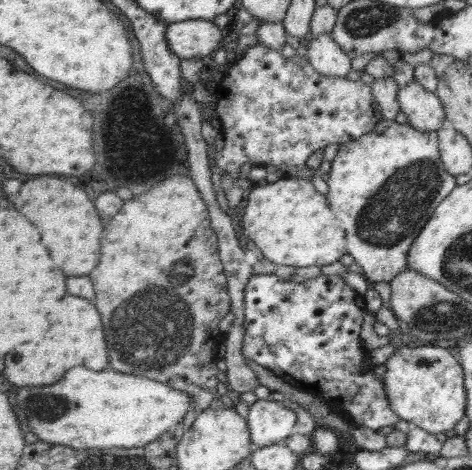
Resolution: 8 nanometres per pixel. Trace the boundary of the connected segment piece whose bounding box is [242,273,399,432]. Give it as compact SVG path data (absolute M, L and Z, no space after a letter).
M260 274L252 275L250 282L246 284L244 288L244 301L243 301L243 318L245 318L245 336L242 345L242 354L246 360L254 360L271 370L276 376L279 376L282 380L285 380L288 384L298 388L298 390L312 393L314 396L320 397L320 400L324 402L333 410L335 413L344 417L351 425L358 428L368 428L368 430L378 431L387 426L395 426L399 421L399 416L391 410L388 404L387 396L383 387L383 380L380 378L381 370L377 367L371 367L366 369L364 362L367 360L369 351L362 347L360 343L360 330L362 330L362 322L364 320L364 313L366 309L366 303L364 296L355 292L350 286L347 286L343 278L338 275L326 276L320 275L306 281L282 281L275 274Z

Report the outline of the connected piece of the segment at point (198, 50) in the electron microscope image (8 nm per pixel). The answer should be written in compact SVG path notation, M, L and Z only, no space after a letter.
M183 20L166 29L170 50L180 59L194 57L210 60L222 38L221 30L210 20Z

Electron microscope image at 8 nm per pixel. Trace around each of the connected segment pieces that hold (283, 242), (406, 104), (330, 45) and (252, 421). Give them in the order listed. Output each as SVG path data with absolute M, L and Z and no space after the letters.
M282 177L274 184L264 186L250 186L247 189L248 200L244 208L244 216L240 228L246 230L248 238L252 240L253 246L259 248L259 252L268 260L278 265L305 267L332 264L339 261L343 254L346 254L346 236L342 231L340 221L330 211L326 196L316 192L311 181L306 179L294 179Z
M415 80L399 88L397 101L407 123L420 132L438 131L447 124L441 100Z
M319 34L305 41L307 59L314 70L322 76L345 78L352 70L351 58L335 43L330 34Z
M271 399L251 403L245 419L251 442L259 447L281 444L296 432L296 413Z

